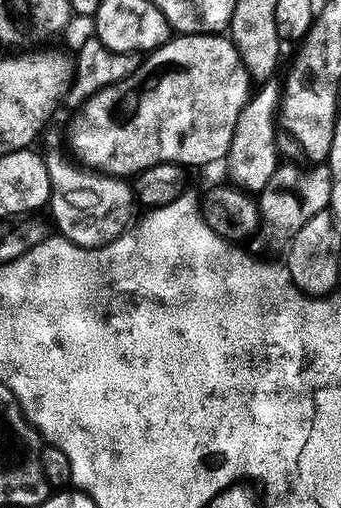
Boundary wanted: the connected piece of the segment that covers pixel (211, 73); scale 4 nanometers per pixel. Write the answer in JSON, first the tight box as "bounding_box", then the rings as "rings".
{"bounding_box":[67,34,249,176],"rings":[[[179,34],[168,38],[164,46],[158,46],[157,49],[150,51],[144,57],[142,64],[127,78],[120,82],[114,82],[111,86],[104,87],[103,90],[96,91],[86,102],[78,107],[75,119],[71,122],[71,127],[67,130],[67,138],[71,141],[71,150],[75,153],[74,161],[80,167],[88,171],[98,172],[103,176],[137,176],[143,170],[153,168],[162,162],[176,162],[177,165],[184,168],[190,166],[207,166],[210,162],[222,163],[227,156],[227,150],[231,147],[235,125],[239,119],[239,113],[243,110],[249,90],[249,79],[247,69],[237,52],[237,48],[231,42],[230,37],[220,36],[218,34]]]}

